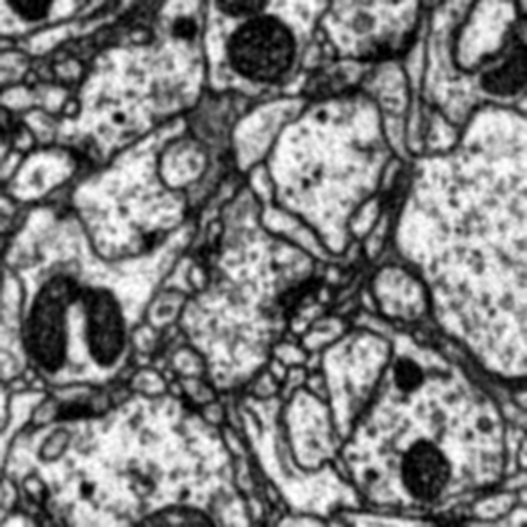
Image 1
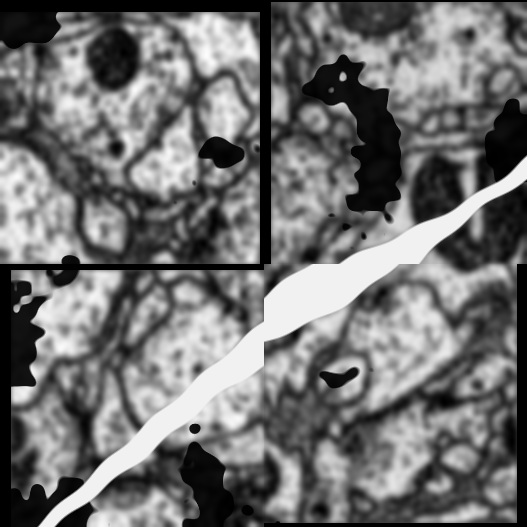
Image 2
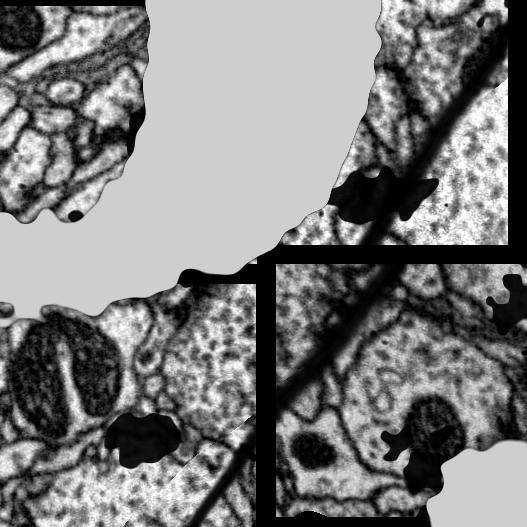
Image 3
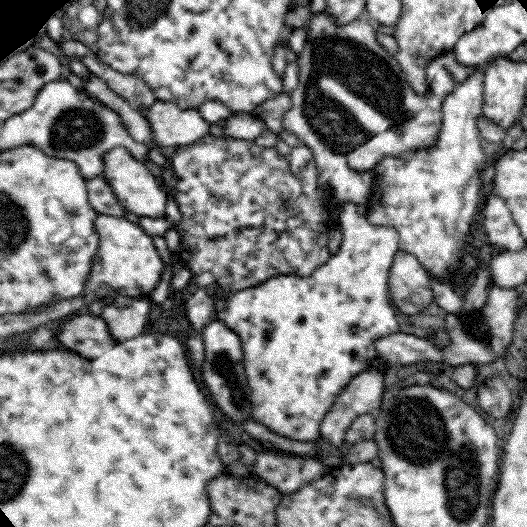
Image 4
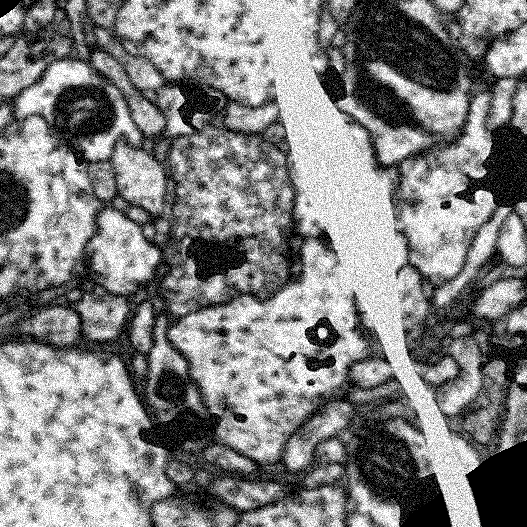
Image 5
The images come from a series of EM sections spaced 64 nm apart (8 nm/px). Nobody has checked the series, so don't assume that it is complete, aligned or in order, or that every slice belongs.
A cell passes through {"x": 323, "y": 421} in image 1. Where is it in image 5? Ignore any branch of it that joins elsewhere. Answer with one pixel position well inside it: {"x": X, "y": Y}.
{"x": 139, "y": 178}

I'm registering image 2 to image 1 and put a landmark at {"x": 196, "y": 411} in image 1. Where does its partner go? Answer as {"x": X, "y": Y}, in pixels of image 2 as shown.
{"x": 338, "y": 127}

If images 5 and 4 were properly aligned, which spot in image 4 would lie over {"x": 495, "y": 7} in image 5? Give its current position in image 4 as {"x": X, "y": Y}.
{"x": 431, "y": 21}

